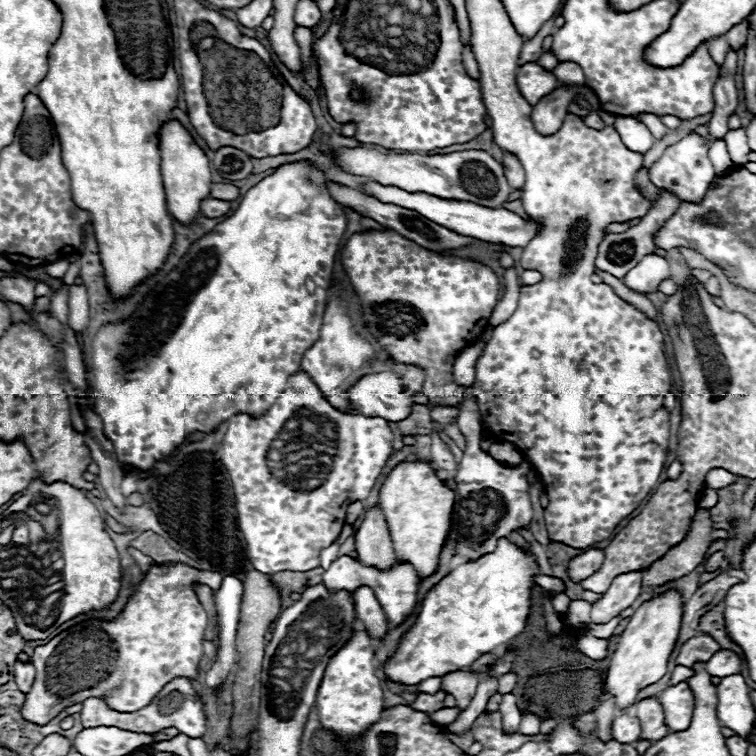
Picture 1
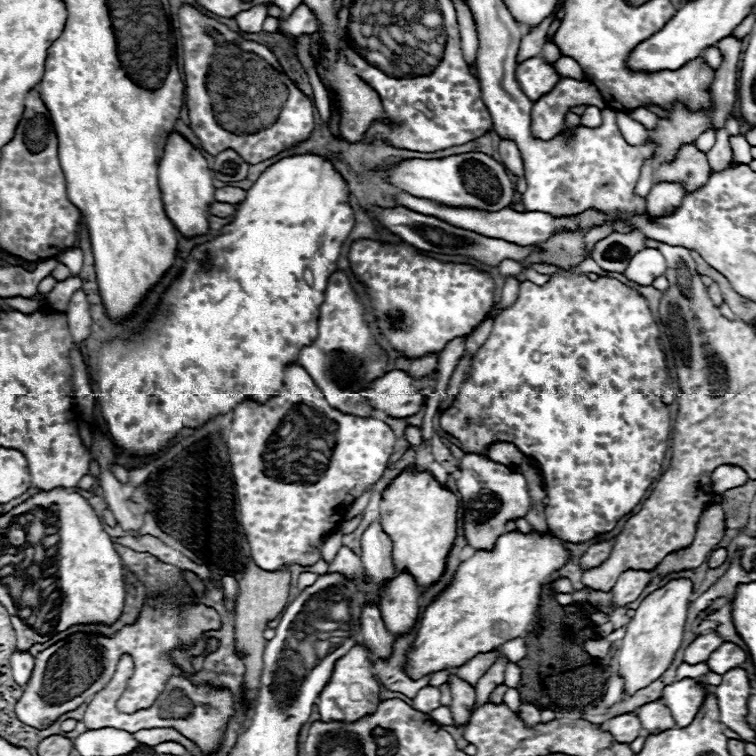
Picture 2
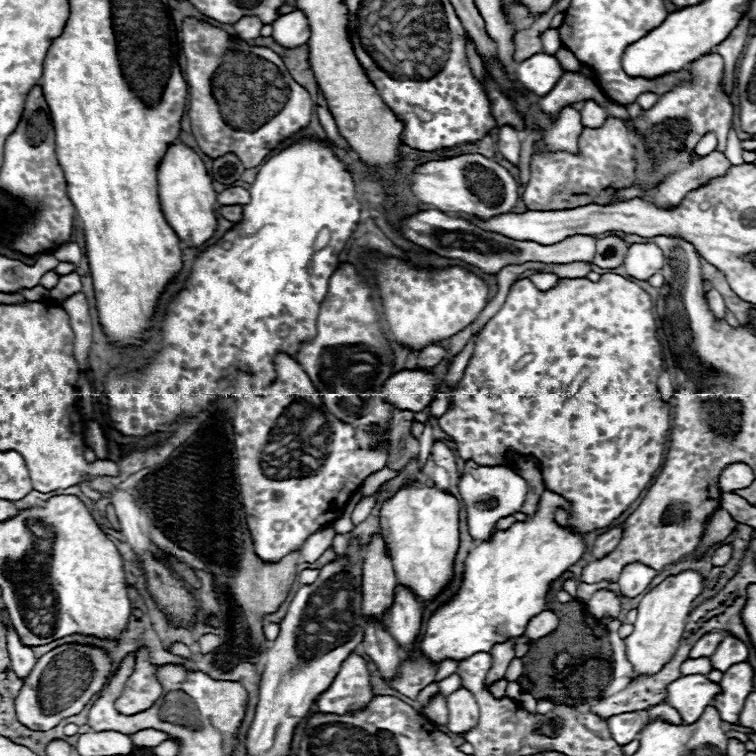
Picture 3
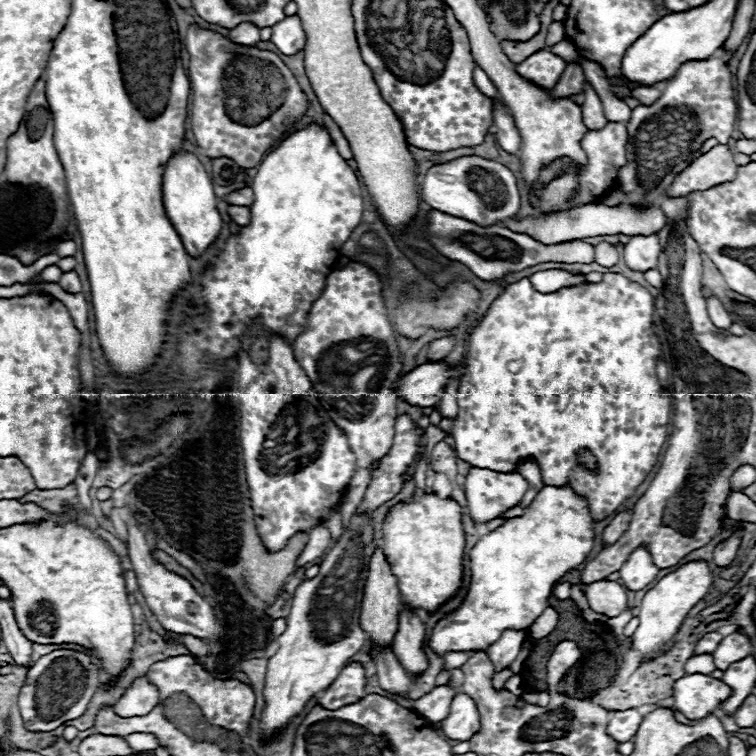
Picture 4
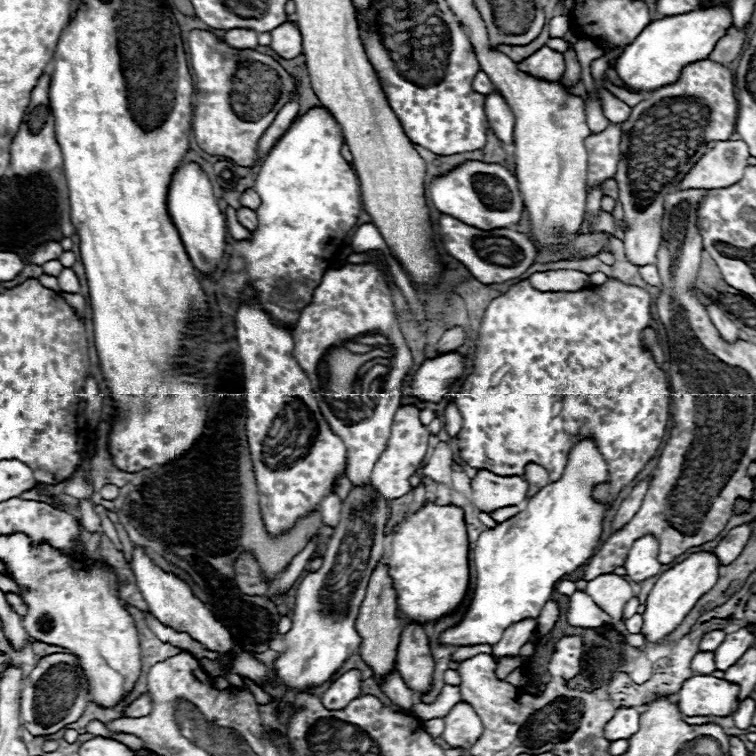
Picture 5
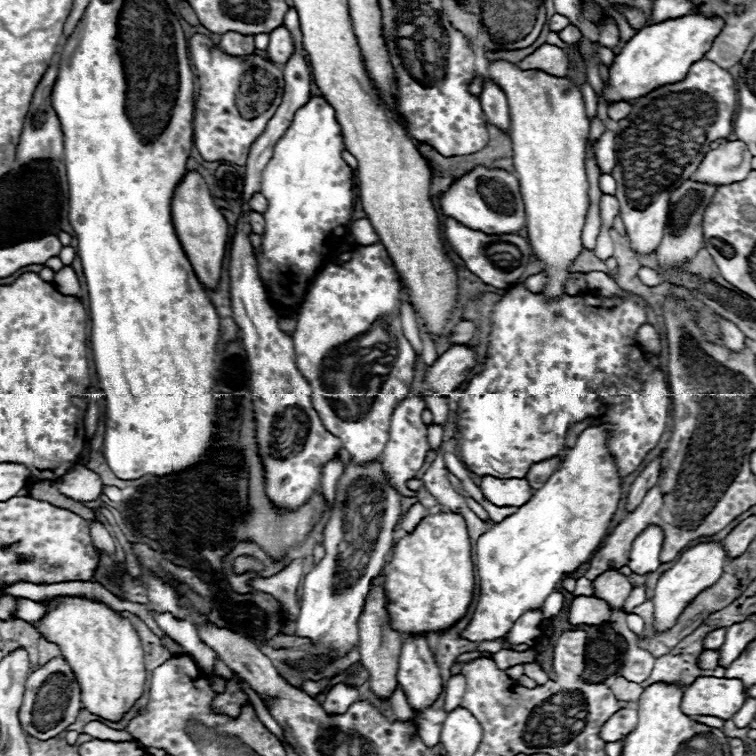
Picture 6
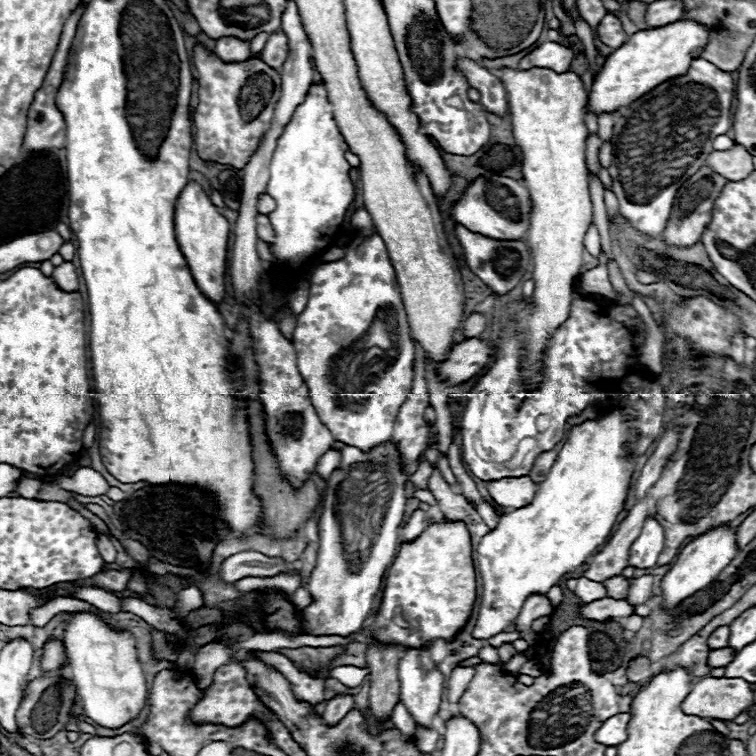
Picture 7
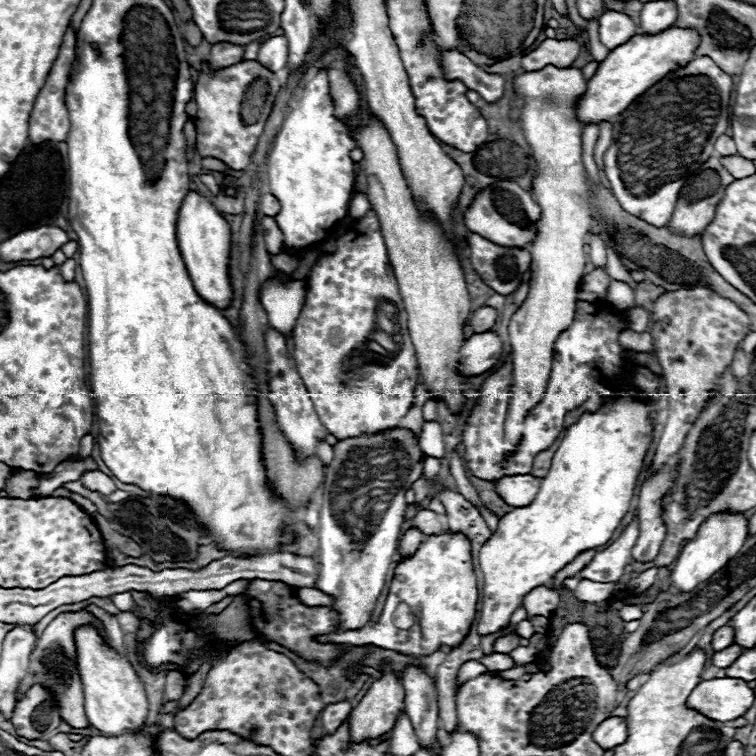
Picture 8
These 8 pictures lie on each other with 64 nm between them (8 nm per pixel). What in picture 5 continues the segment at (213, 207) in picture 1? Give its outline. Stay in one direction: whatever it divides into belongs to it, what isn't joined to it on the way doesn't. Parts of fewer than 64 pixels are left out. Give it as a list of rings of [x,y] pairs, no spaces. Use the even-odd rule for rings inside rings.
[[[240,208],[240,210],[238,210],[238,222],[240,222],[244,228],[248,228],[248,230],[256,230],[256,228],[258,228],[258,216],[256,216],[256,212],[250,210],[250,208]]]

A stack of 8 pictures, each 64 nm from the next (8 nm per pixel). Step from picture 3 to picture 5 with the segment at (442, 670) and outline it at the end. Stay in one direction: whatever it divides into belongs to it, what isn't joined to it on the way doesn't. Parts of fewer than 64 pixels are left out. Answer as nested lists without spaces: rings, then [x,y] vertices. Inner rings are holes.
[[[476,644],[476,646],[462,646],[458,648],[454,654],[452,654],[452,660],[466,660],[466,658],[472,658],[480,652],[488,652],[492,654],[492,646],[490,644]]]

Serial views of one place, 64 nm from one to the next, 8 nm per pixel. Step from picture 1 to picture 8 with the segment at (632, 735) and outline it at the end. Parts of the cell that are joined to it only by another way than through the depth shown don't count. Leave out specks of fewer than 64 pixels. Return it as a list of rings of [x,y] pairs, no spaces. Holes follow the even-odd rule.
[[[616,716],[604,720],[604,724],[600,724],[596,728],[596,732],[592,734],[596,744],[600,744],[600,748],[604,748],[604,750],[612,750],[612,748],[624,744],[626,736],[628,736],[626,734],[626,720],[616,718]]]

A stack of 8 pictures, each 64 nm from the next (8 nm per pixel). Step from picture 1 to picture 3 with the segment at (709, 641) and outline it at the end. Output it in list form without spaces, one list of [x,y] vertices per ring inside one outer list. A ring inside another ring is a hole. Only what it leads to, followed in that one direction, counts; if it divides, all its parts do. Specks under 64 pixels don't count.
[[[710,632],[710,634],[704,634],[690,650],[690,658],[700,658],[700,656],[712,656],[714,650],[718,648],[718,644],[724,640],[722,634],[718,632]]]

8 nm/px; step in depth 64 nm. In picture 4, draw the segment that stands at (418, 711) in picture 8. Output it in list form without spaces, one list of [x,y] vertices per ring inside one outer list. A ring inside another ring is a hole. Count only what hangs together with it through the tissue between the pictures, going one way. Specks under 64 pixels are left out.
[[[406,606],[400,610],[400,624],[394,636],[394,654],[410,676],[422,674],[428,668],[426,628],[418,614]]]

